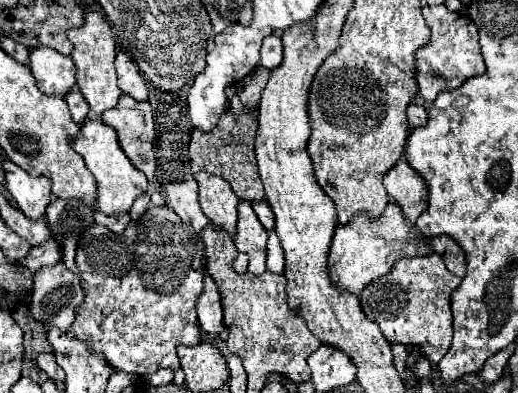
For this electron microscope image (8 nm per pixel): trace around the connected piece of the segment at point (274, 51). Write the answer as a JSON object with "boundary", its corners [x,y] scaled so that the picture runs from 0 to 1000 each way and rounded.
{"boundary":[[[517,89],[506,104],[502,125],[502,165],[514,176],[529,176],[544,160],[544,99],[533,89]]]}

